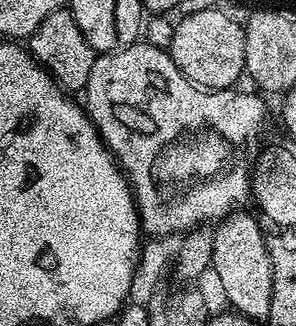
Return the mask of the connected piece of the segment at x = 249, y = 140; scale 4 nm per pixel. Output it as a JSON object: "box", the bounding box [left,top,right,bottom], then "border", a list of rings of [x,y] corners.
{"box":[82,40,268,238],"border":[[[143,40],[132,42],[121,50],[111,50],[108,54],[97,53],[94,68],[90,68],[90,80],[84,85],[82,91],[82,105],[88,119],[100,133],[104,145],[115,158],[117,166],[120,167],[124,177],[128,179],[128,184],[132,188],[132,196],[136,199],[136,210],[140,213],[140,228],[145,235],[158,238],[166,237],[168,234],[183,235],[204,223],[219,223],[221,218],[226,218],[237,208],[243,207],[240,205],[244,201],[249,201],[252,193],[252,172],[254,163],[262,150],[260,137],[264,134],[264,117],[267,116],[268,110],[264,107],[263,100],[265,101],[265,99],[259,93],[247,94],[246,91],[240,89],[206,90],[195,86],[178,68],[178,64],[174,64],[174,60],[167,50],[154,48]]]}

